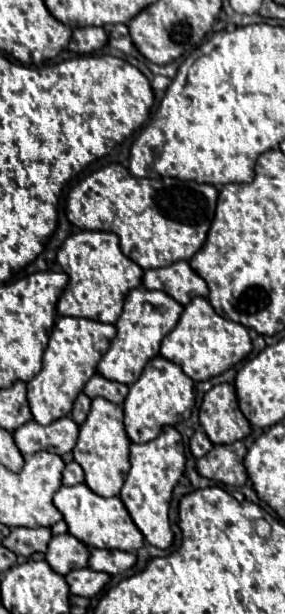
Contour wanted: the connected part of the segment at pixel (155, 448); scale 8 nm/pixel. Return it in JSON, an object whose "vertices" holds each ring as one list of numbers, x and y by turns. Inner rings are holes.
{"vertices":[[165,427,163,433,143,445,131,445,131,471,121,489,121,501,125,503,135,525,153,547,167,549,173,541,173,531,169,523,169,501,177,481,185,471,185,449,181,435,175,427]]}

